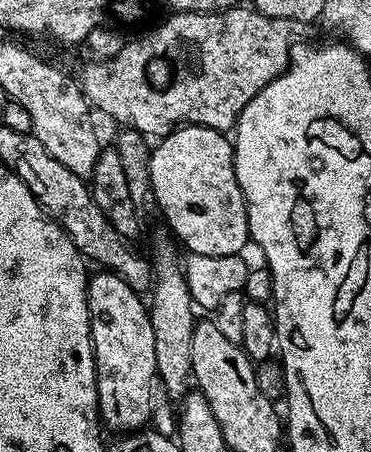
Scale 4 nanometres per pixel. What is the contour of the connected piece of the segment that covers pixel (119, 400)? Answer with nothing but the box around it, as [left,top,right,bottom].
[87,269,156,433]

